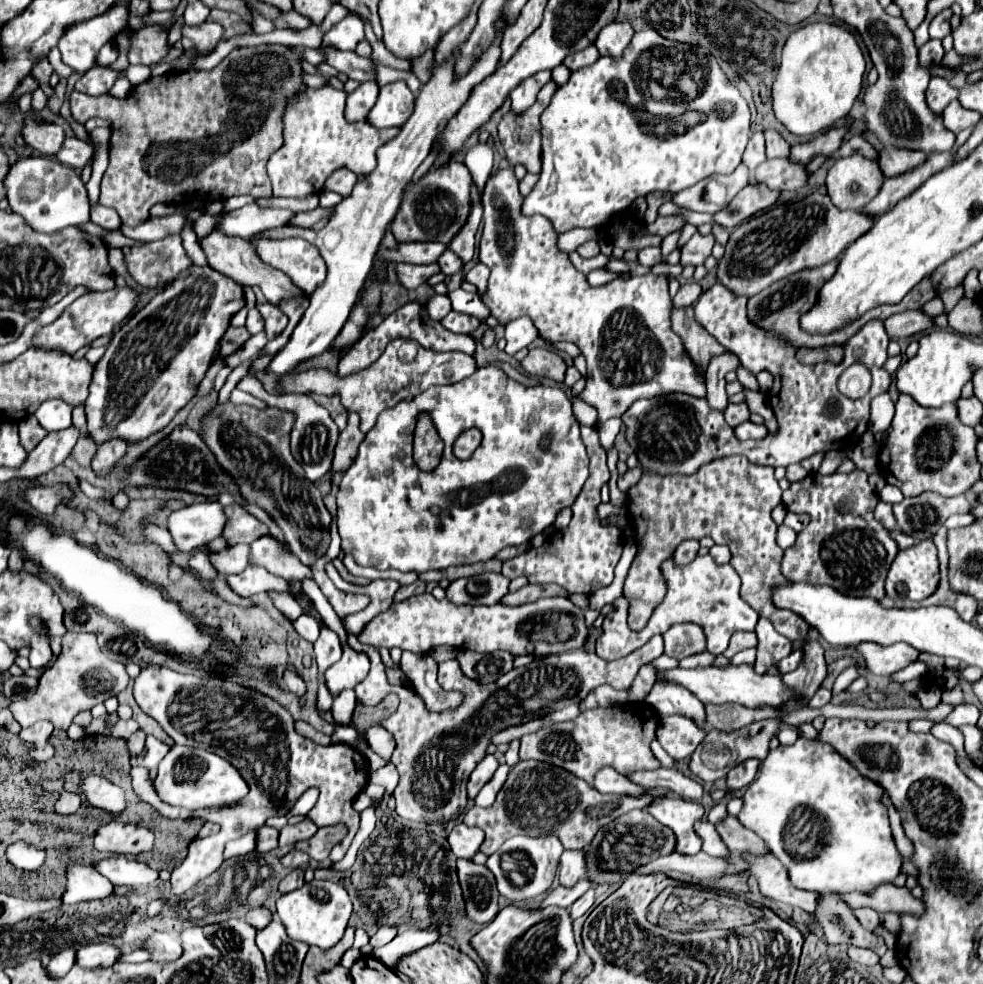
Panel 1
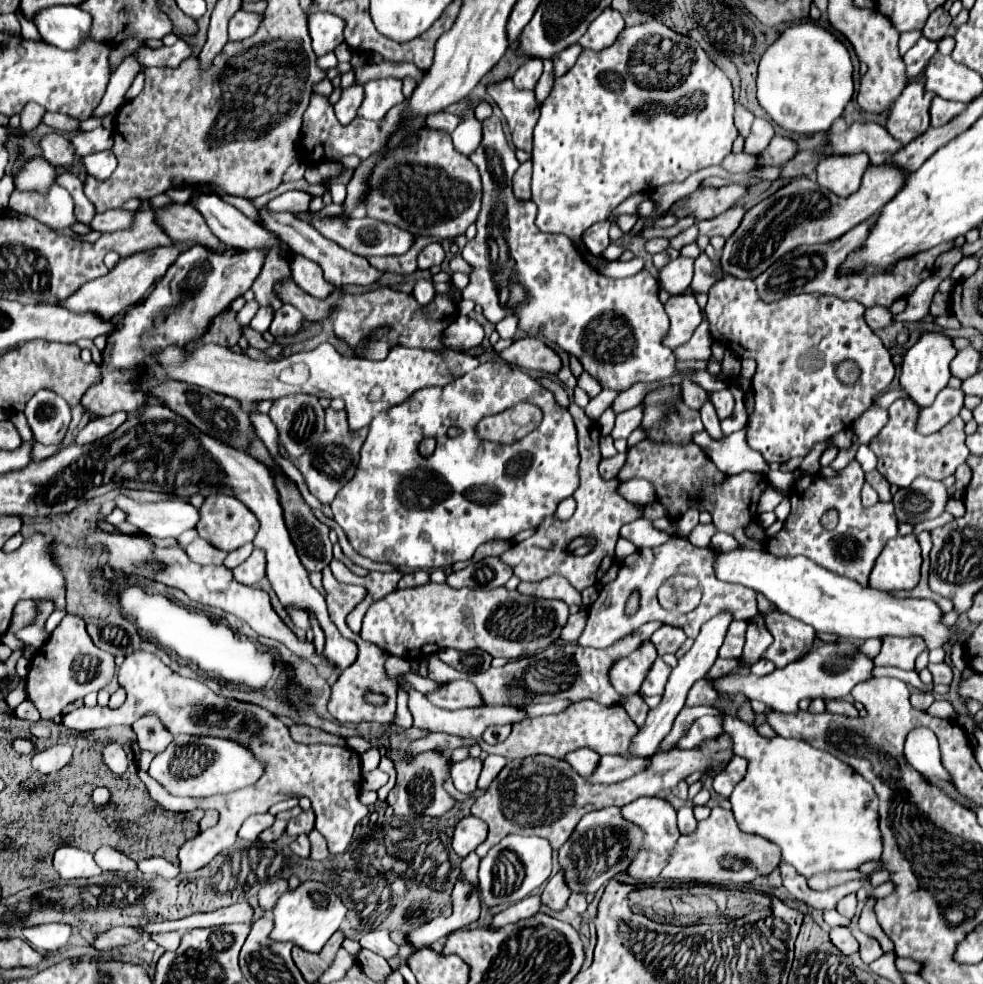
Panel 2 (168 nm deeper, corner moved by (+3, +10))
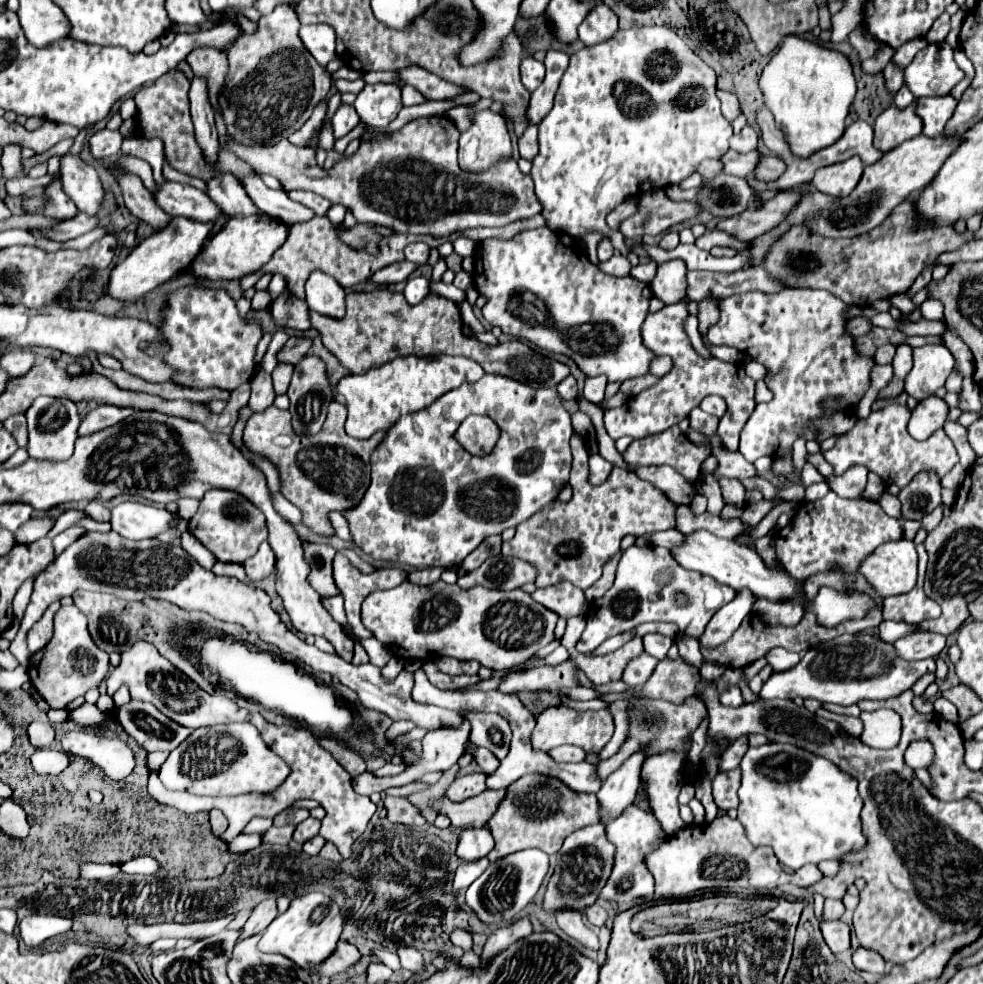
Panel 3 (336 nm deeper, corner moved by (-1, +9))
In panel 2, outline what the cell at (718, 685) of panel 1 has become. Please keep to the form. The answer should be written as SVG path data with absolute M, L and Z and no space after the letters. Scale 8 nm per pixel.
M840 639L838 643L824 643L820 647L814 647L802 659L788 663L784 669L774 669L770 675L756 677L748 673L748 675L720 677L710 683L722 693L738 693L748 699L758 699L766 703L768 709L794 713L798 711L800 699L820 697L825 700L836 700L846 697L854 689L854 685L872 679L872 669L874 669L872 659L860 651L856 641Z

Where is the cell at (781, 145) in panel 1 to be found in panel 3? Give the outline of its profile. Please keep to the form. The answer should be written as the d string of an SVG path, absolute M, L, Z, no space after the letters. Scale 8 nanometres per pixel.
M746 126L738 136L730 138L730 148L736 152L752 152L758 148L758 142L760 134L752 126Z

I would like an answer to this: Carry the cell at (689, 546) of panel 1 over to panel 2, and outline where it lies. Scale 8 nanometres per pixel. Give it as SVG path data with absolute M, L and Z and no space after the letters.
M688 509L684 515L678 517L678 529L680 529L680 535L686 537L696 525L698 525L698 509Z

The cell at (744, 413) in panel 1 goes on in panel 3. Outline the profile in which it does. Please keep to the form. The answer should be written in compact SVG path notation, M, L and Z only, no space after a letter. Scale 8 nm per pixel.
M706 396L702 402L700 402L700 408L708 414L714 414L718 418L722 418L726 414L726 402L720 398L720 396Z

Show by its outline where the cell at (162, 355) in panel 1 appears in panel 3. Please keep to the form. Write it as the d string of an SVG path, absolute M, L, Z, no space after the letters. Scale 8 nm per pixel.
M230 218L228 224L214 234L202 248L202 252L196 256L196 260L188 266L188 274L194 278L206 278L206 280L242 280L248 274L254 274L260 270L272 254L284 244L288 236L288 226L280 220L272 218Z

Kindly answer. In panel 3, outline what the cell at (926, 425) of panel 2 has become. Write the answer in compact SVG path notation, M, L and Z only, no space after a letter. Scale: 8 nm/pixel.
M930 396L916 404L912 410L912 418L908 424L908 432L914 440L930 438L938 428L942 428L948 420L948 404L944 398Z

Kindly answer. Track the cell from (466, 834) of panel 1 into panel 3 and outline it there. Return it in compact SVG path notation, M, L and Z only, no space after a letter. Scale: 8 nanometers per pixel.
M486 826L484 828L468 828L468 830L460 832L456 856L464 862L478 860L478 858L486 856L492 850L492 846L494 846L494 838Z

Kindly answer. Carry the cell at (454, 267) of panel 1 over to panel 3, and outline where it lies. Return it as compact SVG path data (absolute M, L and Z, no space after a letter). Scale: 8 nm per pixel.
M414 242L414 244L408 244L408 246L406 246L404 254L406 254L406 260L416 262L416 264L422 266L422 264L426 264L428 258L430 258L430 246L424 244L424 242Z

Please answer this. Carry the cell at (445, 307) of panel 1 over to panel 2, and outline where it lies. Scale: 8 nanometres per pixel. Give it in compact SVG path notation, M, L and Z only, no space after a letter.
M426 279L416 281L412 295L414 295L414 299L416 299L420 305L428 305L428 301L432 301L432 297L436 295L432 281L426 281Z

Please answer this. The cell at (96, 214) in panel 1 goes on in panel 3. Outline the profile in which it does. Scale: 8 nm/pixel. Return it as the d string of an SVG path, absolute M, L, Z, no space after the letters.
M54 180L50 186L48 186L48 194L50 194L50 200L52 204L44 210L44 216L50 216L50 218L60 218L60 220L68 220L68 218L74 218L76 216L76 204L64 194L64 188L62 188L62 182L60 180Z

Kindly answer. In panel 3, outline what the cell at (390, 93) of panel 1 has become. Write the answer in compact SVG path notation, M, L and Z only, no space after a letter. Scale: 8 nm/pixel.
M364 84L354 108L364 124L386 128L402 110L398 84Z

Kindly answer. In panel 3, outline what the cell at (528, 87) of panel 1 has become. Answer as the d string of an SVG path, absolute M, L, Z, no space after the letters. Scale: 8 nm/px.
M524 58L520 64L520 74L522 74L522 84L526 86L526 90L534 92L544 80L544 64L534 58Z

